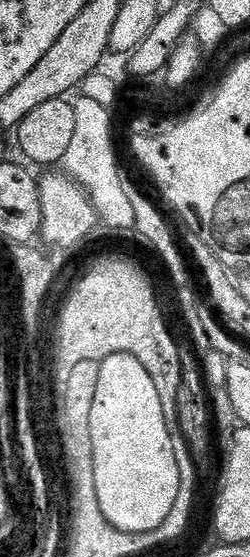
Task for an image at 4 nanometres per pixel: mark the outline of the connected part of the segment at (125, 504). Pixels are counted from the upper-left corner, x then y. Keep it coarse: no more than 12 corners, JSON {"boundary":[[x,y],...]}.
{"boundary":[[135,356],[96,367],[95,492],[107,521],[150,534],[179,464]]}

